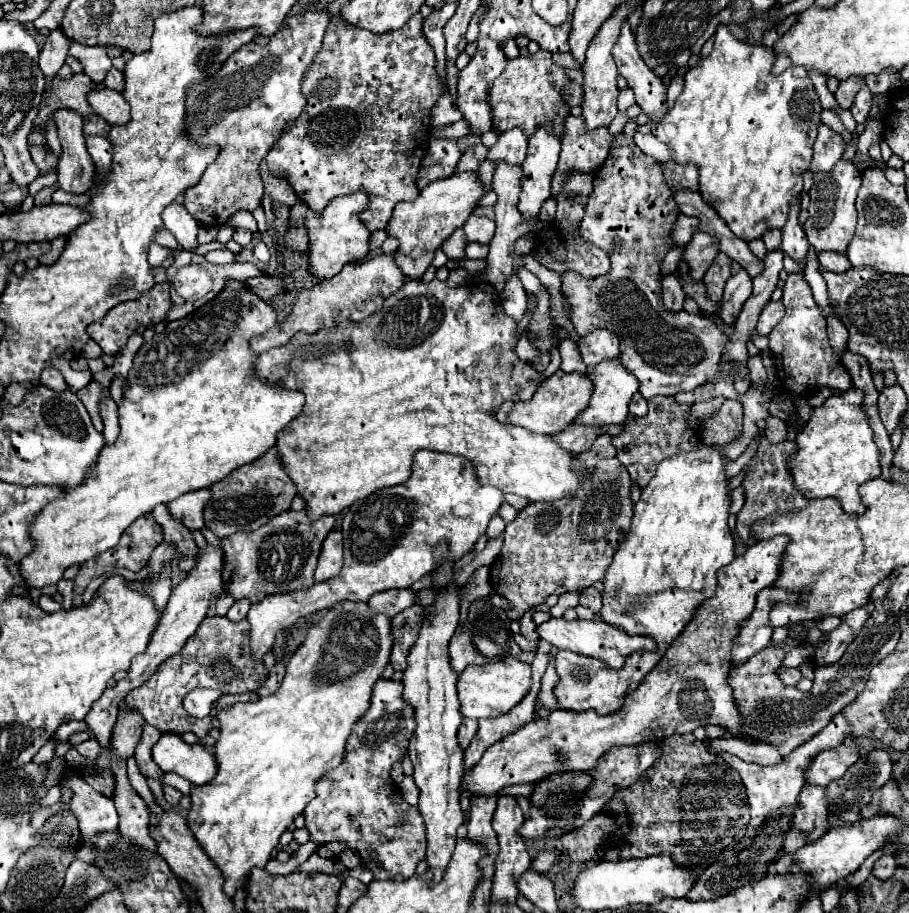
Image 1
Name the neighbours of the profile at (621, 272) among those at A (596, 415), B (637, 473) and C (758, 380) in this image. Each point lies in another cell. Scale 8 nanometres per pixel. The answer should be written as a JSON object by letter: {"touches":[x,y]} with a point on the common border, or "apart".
{"A":{"touches":[630,372]},"B":{"touches":[660,396]},"C":{"touches":[748,369]}}

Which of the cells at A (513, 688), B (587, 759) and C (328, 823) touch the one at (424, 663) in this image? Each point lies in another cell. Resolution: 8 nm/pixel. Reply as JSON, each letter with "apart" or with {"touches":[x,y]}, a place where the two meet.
{"A":{"touches":[458,697]},"B":{"touches":[461,781]},"C":{"touches":[414,715]}}

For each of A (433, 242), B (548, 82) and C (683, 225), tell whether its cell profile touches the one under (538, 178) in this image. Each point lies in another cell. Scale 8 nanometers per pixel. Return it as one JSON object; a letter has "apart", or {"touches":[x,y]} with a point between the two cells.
{"A":"apart","B":{"touches":[552,129]},"C":"apart"}

